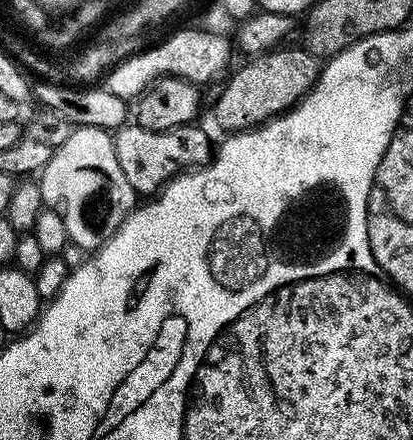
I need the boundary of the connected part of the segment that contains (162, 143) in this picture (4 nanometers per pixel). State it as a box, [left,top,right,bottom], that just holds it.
[113,124,215,196]

